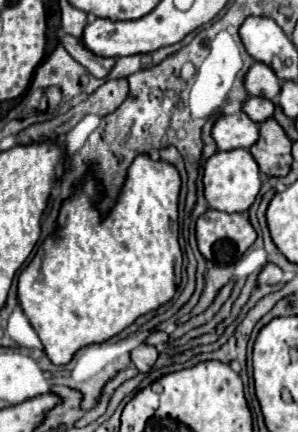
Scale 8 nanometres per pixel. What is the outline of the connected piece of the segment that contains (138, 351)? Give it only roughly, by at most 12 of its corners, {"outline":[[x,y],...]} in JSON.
{"outline":[[140,343],[130,351],[138,371],[148,373],[158,359],[152,345]]}

